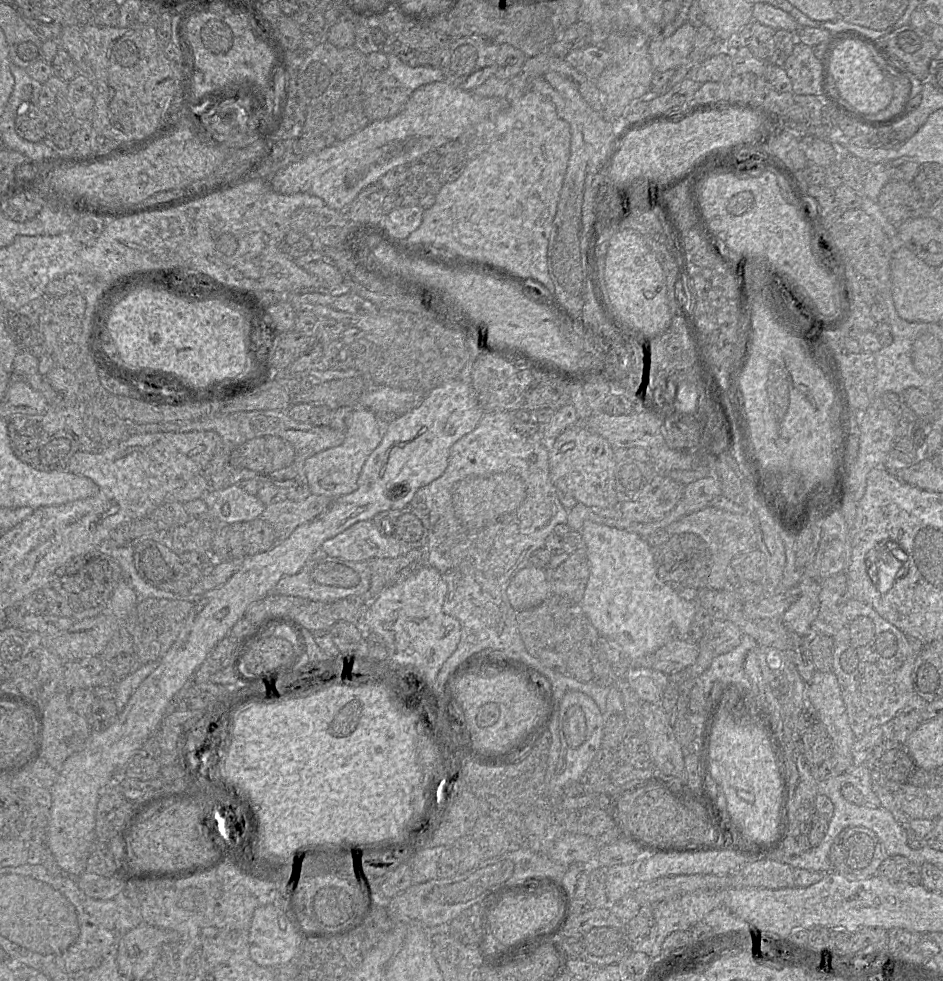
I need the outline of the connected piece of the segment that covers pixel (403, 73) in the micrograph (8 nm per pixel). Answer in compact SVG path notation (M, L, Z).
M388 54L387 72L409 90L416 90L420 86L444 81L444 74L440 67L418 66L405 64L395 54Z

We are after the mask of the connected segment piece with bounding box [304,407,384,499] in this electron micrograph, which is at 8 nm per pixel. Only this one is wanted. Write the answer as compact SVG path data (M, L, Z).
M356 407L351 424L345 432L344 442L337 447L321 451L306 459L304 475L311 493L336 499L355 491L358 488L361 470L370 454L380 444L383 431L384 426L374 412Z

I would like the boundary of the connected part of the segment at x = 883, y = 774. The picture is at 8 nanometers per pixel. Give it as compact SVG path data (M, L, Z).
M884 739L876 745L866 762L872 782L890 792L911 784L918 766L905 743Z

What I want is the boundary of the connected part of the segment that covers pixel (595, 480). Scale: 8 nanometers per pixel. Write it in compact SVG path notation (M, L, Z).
M582 426L567 428L549 443L549 473L553 485L588 507L618 508L616 465L614 449L607 440Z

